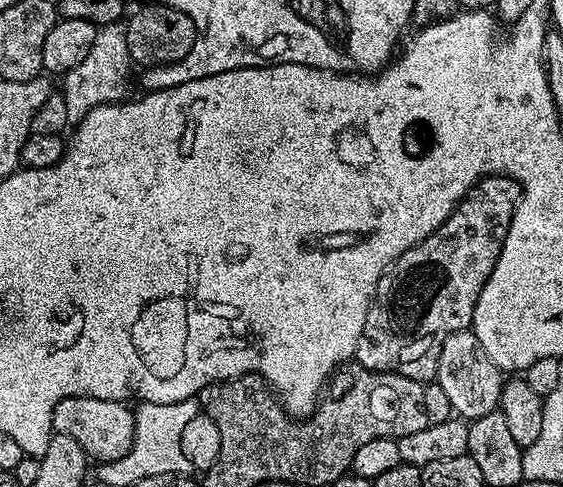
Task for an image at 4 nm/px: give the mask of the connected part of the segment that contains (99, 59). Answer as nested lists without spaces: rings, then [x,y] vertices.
[[[101,25],[88,55],[79,65],[63,75],[64,86],[61,95],[66,103],[68,123],[76,126],[98,105],[117,103],[124,97],[126,78],[132,69],[128,54],[126,31],[121,25]]]

